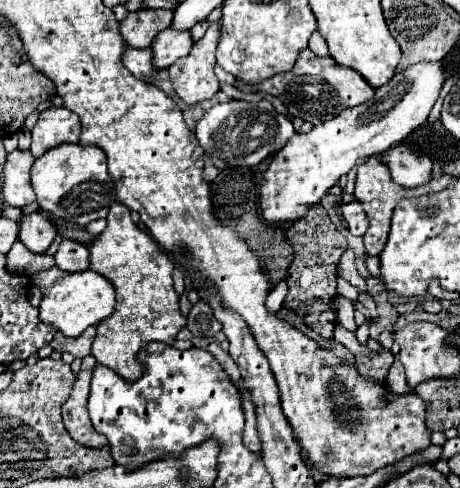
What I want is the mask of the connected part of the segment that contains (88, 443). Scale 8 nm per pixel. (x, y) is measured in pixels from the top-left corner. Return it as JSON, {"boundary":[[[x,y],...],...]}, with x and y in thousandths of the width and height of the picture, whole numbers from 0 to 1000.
{"boundary":[[[200,727],[178,736],[178,756],[165,768],[165,785],[161,785],[152,818],[135,834],[135,855],[139,855],[143,883],[152,887],[152,895],[165,908],[174,908],[183,916],[196,916],[196,920],[222,920],[222,916],[235,912],[235,904],[230,904],[226,891],[217,891],[200,875],[200,863],[191,855],[191,834],[187,834],[204,752],[209,752],[209,736]]]}

